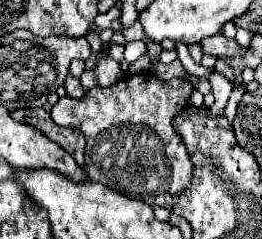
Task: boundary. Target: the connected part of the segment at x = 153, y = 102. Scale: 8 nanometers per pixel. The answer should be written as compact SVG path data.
M143 72L127 76L109 88L95 86L79 100L63 96L51 108L51 118L59 126L73 126L85 134L85 170L89 180L143 200L149 206L171 208L193 178L191 156L173 128L173 120L189 106L193 90L193 84L181 78L165 82L153 72Z

